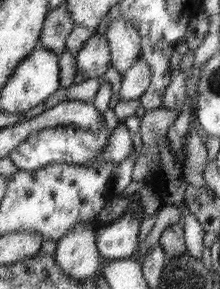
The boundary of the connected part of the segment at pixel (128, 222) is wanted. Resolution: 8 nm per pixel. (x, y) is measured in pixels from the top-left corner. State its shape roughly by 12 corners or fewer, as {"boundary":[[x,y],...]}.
{"boundary":[[140,195],[122,218],[98,225],[101,258],[133,258],[142,219]]}

